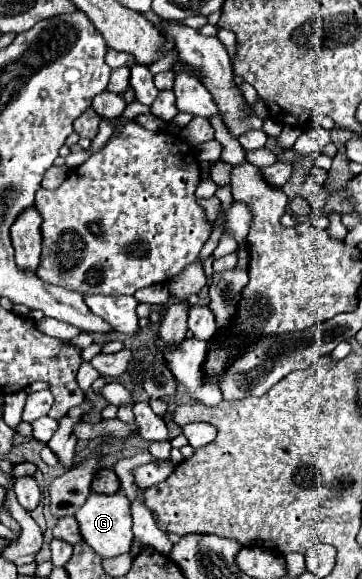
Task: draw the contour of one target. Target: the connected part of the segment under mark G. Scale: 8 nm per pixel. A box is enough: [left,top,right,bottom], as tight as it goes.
[75,493,133,557]

